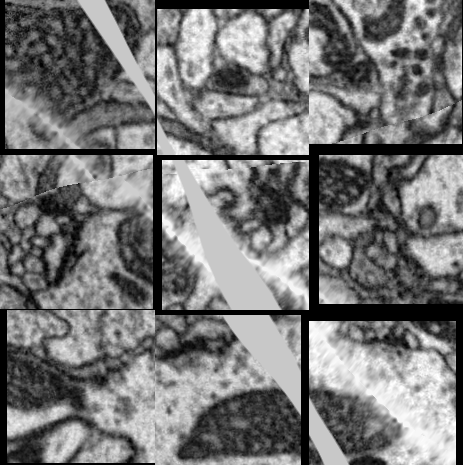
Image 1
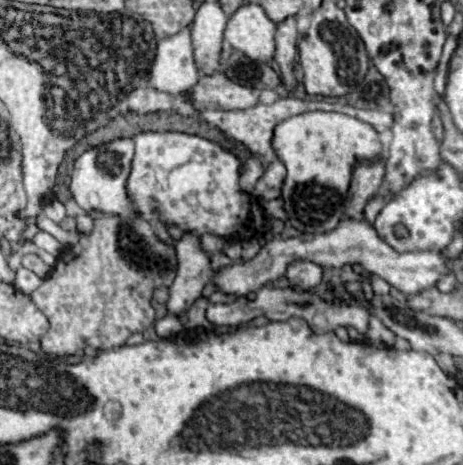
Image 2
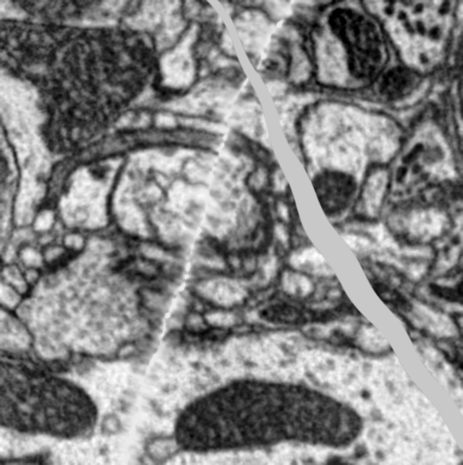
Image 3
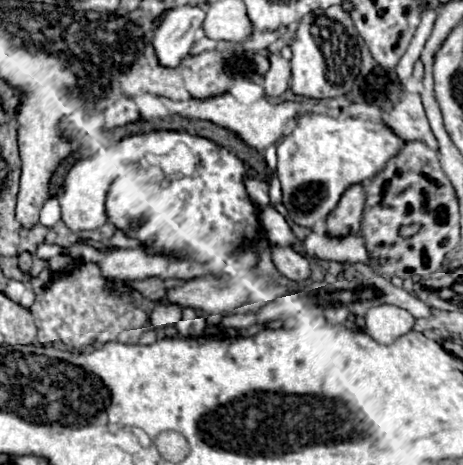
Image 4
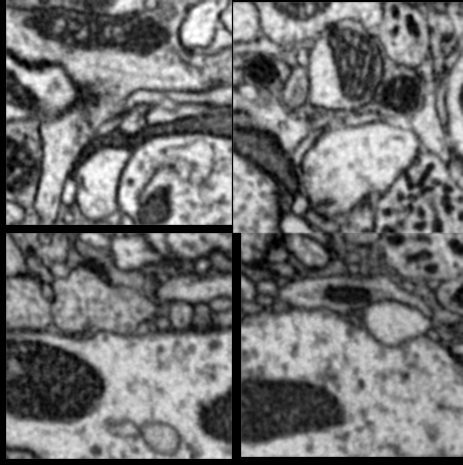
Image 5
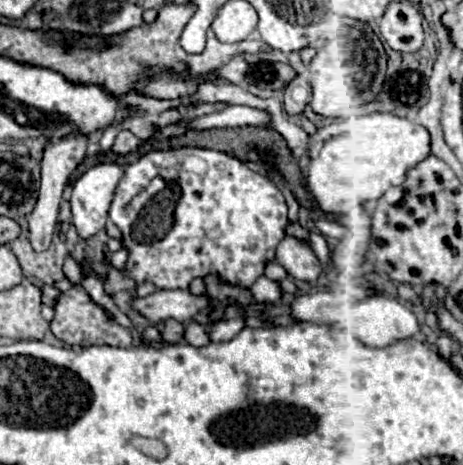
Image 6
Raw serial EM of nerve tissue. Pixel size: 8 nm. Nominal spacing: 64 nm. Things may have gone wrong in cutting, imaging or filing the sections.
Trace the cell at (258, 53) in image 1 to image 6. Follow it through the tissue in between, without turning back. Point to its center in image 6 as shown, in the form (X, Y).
(237, 20)

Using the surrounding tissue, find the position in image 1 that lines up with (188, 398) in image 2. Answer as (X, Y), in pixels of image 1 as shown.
(188, 408)

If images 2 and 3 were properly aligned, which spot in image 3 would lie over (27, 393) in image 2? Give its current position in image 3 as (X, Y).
(26, 406)

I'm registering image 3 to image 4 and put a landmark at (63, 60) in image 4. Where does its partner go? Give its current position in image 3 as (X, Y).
(62, 82)

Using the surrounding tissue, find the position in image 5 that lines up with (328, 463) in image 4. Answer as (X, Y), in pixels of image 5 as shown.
(321, 450)

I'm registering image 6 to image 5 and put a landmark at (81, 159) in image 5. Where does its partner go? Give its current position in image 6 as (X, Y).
(75, 172)

